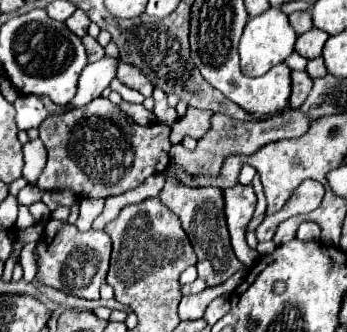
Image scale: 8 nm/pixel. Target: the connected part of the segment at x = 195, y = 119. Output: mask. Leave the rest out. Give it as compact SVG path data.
M188 107L187 114L177 121L177 130L171 130L170 141L172 145L180 144L187 135L198 140L210 128L213 112Z

